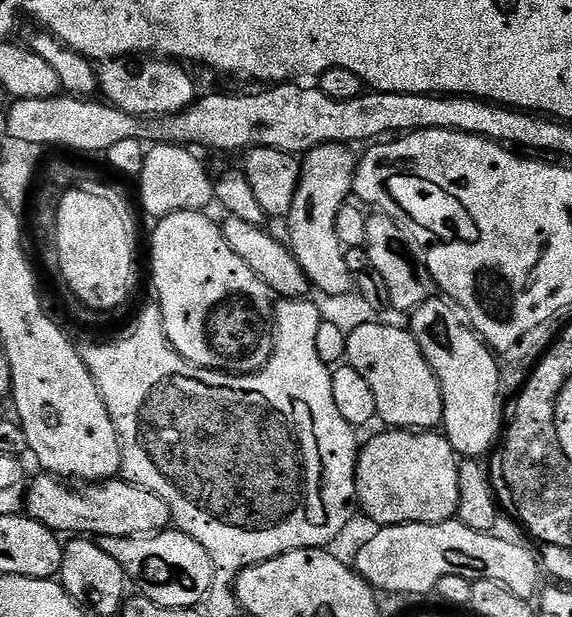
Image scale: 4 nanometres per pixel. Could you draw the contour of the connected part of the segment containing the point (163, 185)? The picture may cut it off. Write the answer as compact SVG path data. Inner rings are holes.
M158 143L146 154L142 184L142 205L154 219L168 217L182 211L206 211L215 200L215 178L210 178L208 170L202 166L197 152L181 145Z

